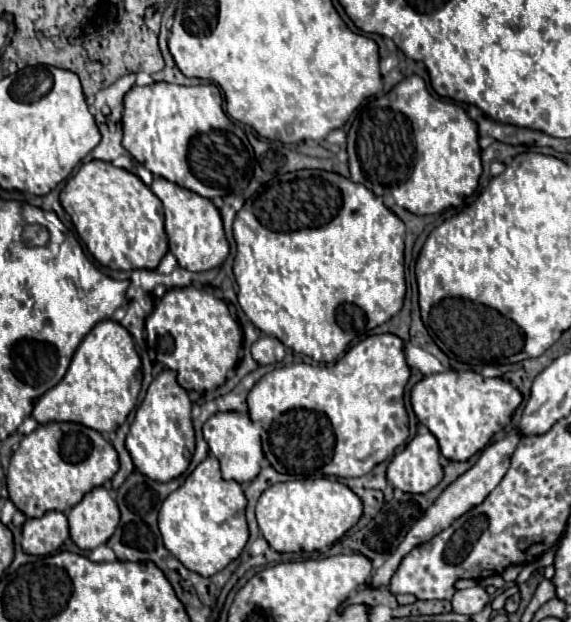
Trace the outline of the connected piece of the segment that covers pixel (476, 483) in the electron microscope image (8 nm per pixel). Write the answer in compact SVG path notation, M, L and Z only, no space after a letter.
M509 430L501 440L497 440L497 442L491 444L491 446L487 446L487 448L481 452L477 464L471 466L465 474L461 474L453 484L449 484L449 486L443 490L443 494L435 500L435 504L425 512L425 516L407 532L407 536L405 536L405 540L399 544L399 548L397 548L397 550L385 560L385 564L375 572L375 576L371 578L371 584L373 584L373 586L385 586L385 584L389 584L389 580L391 580L393 572L397 570L401 558L403 558L407 552L411 552L411 548L415 548L415 546L421 544L421 542L431 540L435 534L439 534L443 528L447 528L453 520L457 520L459 516L463 516L463 514L465 514L467 510L471 510L473 506L481 504L481 502L487 498L487 494L503 480L503 476L505 476L505 472L507 472L507 468L509 468L511 456L513 456L513 452L515 452L515 448L517 448L517 444L519 444L519 440L521 440L521 436L515 436L515 430Z

